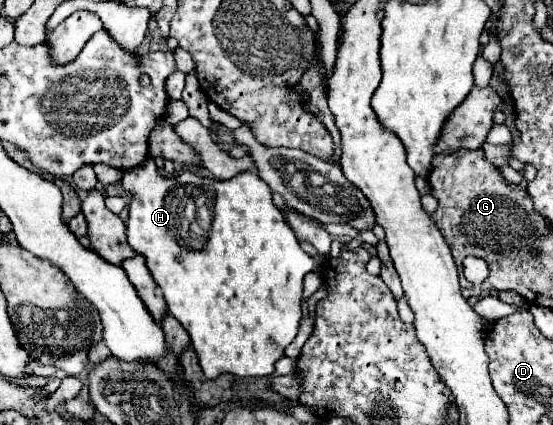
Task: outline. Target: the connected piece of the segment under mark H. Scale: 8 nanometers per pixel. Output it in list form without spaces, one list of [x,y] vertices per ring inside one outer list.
[[[148,155],[144,165],[132,167],[124,171],[122,175],[122,189],[130,197],[130,217],[128,217],[128,245],[146,257],[148,269],[154,277],[154,281],[164,291],[164,299],[168,303],[168,311],[180,319],[182,327],[190,333],[192,345],[196,347],[196,353],[200,355],[200,367],[204,369],[206,377],[216,377],[218,373],[232,373],[236,377],[264,377],[274,371],[274,363],[284,355],[286,345],[296,337],[298,333],[298,321],[302,317],[302,279],[308,271],[314,271],[314,267],[320,263],[320,257],[310,257],[306,251],[300,249],[300,243],[294,235],[294,231],[288,227],[282,211],[272,203],[272,191],[270,187],[254,173],[238,173],[236,177],[228,181],[214,181],[208,177],[202,177],[194,171],[182,169],[174,173],[172,177],[160,175],[154,159]]]

